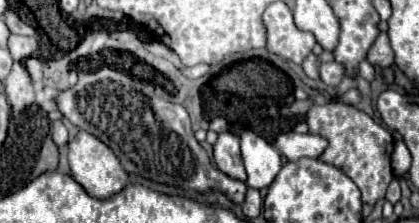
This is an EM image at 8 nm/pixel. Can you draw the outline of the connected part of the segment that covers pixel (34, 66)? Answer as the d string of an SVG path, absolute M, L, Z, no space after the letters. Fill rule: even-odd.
M31 55L25 58L25 64L31 74L31 79L33 80L35 88L43 88L41 60Z

